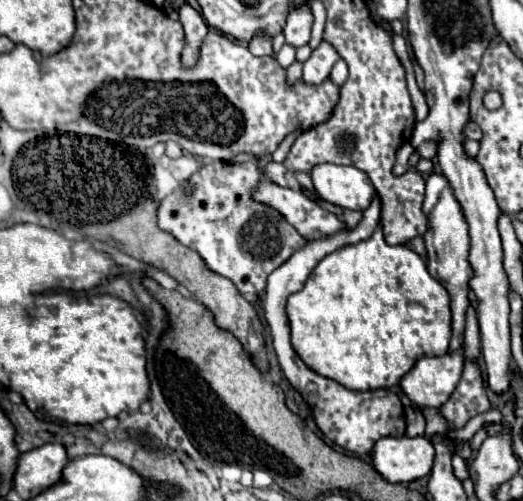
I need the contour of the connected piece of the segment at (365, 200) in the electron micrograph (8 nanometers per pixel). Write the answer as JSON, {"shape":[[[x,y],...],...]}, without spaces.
{"shape":[[[318,164],[312,170],[312,182],[320,198],[340,208],[364,212],[374,198],[374,186],[368,176],[354,166]]]}

